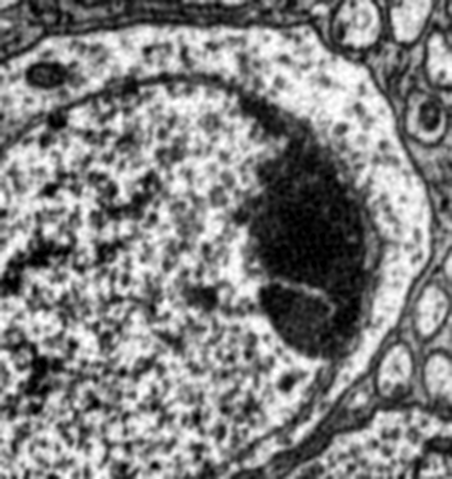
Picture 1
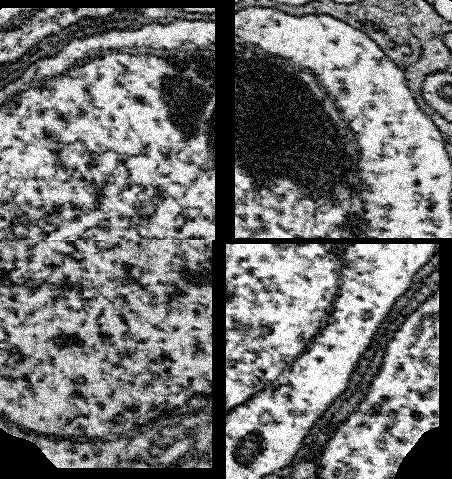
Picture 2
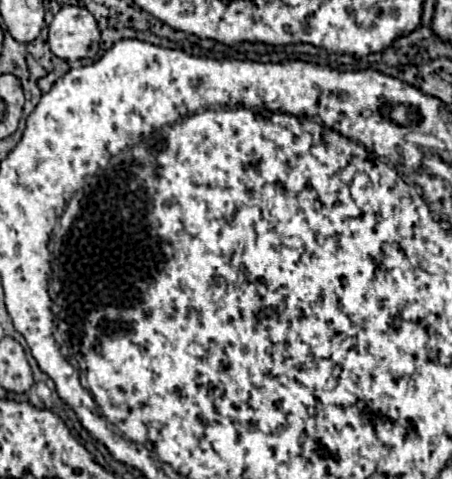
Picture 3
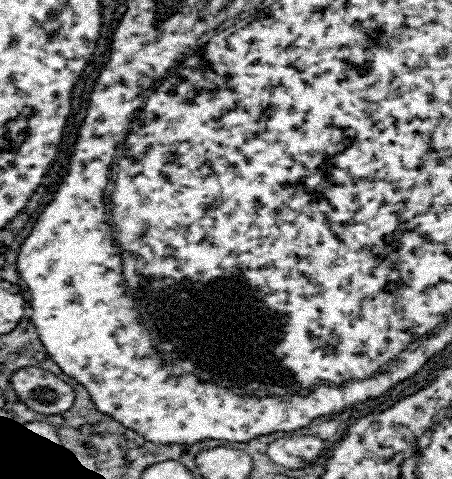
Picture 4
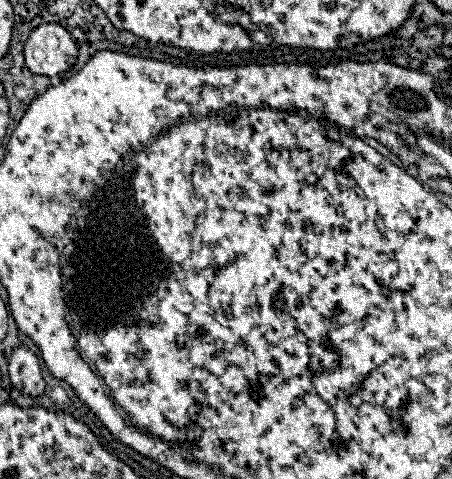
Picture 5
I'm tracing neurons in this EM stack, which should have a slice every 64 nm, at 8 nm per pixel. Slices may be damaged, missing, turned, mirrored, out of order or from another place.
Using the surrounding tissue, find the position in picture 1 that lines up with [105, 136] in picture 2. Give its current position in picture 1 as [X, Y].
[227, 366]

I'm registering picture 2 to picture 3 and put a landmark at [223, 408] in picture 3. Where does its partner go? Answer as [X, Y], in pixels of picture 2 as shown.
[67, 167]

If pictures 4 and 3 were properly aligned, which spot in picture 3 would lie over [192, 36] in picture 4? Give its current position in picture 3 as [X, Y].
[384, 148]

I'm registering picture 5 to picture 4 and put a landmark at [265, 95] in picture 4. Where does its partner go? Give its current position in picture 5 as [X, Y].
[346, 221]

